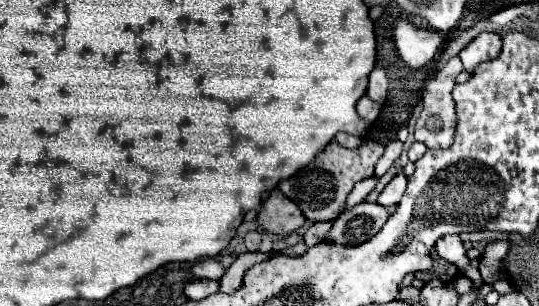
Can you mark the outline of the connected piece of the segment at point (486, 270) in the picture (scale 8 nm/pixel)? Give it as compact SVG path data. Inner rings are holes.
M496 240L496 242L490 242L486 246L486 250L482 252L480 274L486 284L494 284L496 280L502 278L500 270L502 270L502 262L504 262L508 250L510 250L510 244L506 240Z

